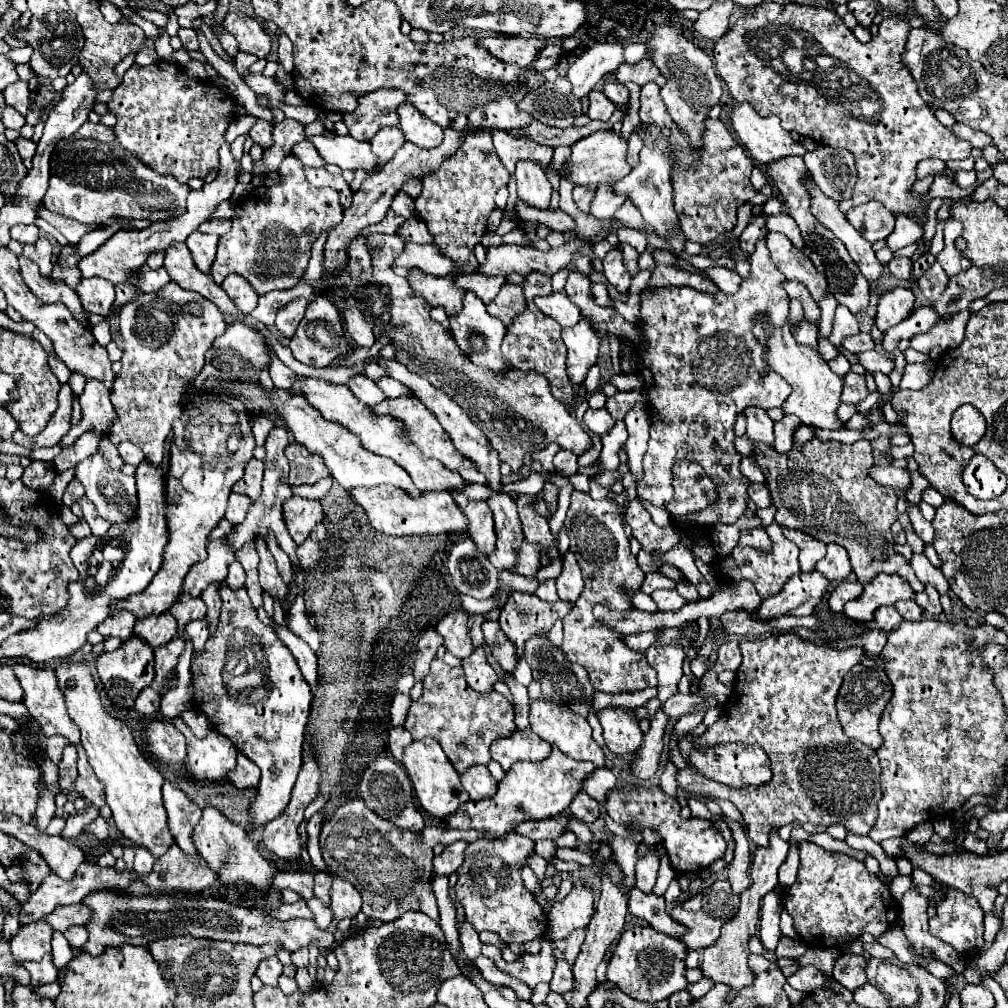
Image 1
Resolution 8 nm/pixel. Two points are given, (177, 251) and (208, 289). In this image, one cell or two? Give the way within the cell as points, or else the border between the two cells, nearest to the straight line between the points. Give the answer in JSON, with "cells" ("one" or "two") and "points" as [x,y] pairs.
{"cells":"one","points":[[190,271]]}

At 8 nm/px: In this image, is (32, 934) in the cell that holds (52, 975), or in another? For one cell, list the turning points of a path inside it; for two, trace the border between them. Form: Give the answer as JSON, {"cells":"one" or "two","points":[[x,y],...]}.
{"cells":"two","points":[[22,964],[23,961],[39,962],[45,955],[51,955]]}

